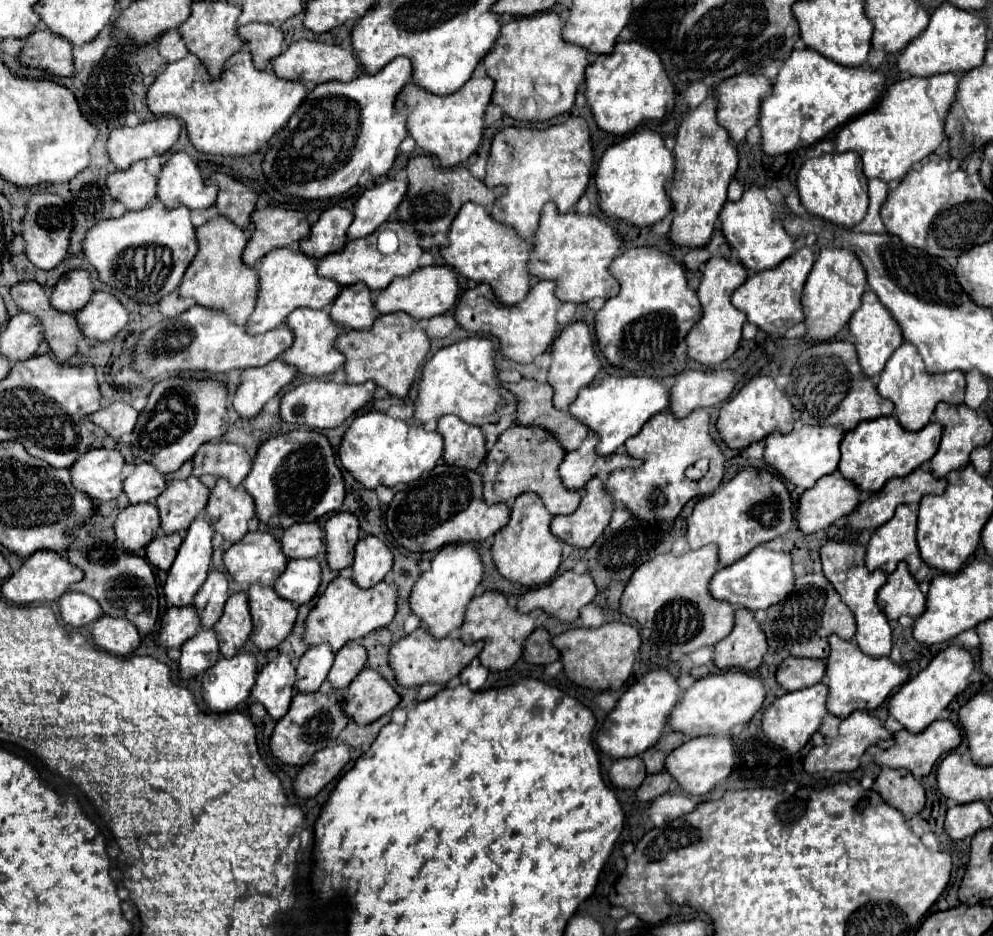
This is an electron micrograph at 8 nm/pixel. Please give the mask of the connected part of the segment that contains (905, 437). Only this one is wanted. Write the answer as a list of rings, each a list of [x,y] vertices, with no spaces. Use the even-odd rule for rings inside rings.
[[[893,416],[865,420],[859,428],[847,432],[841,444],[841,462],[839,472],[843,478],[857,484],[861,492],[877,492],[885,486],[887,480],[895,476],[907,476],[911,470],[923,466],[933,458],[941,440],[941,426],[937,422],[927,424],[919,432],[909,432],[899,426]]]

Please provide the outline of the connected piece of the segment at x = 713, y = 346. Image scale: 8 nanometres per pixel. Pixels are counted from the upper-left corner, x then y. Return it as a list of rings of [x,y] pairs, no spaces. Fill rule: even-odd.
[[[711,258],[705,264],[705,272],[701,278],[701,284],[697,288],[697,298],[703,310],[701,320],[689,330],[685,344],[687,344],[687,354],[691,360],[703,364],[703,366],[717,366],[723,360],[727,360],[739,346],[741,340],[741,328],[745,324],[745,314],[739,312],[731,304],[731,294],[739,284],[745,280],[745,268],[739,262],[729,262],[725,258]]]

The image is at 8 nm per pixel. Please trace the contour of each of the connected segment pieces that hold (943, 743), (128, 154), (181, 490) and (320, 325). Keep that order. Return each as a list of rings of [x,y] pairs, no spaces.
[[[935,720],[933,724],[929,724],[923,732],[919,734],[909,734],[907,730],[899,730],[893,734],[895,738],[895,746],[887,748],[887,750],[879,750],[875,748],[873,750],[873,758],[875,758],[875,764],[877,766],[889,766],[889,768],[905,768],[909,770],[915,778],[923,778],[927,776],[935,762],[949,750],[955,750],[961,742],[961,734],[959,730],[949,722],[949,720]]]
[[[157,118],[135,128],[121,126],[109,134],[107,156],[117,170],[127,170],[137,160],[165,154],[179,138],[179,132],[177,118]]]
[[[197,476],[171,482],[157,498],[161,530],[165,534],[187,532],[191,522],[201,516],[201,510],[205,510],[207,498],[209,488]]]
[[[297,308],[295,312],[289,314],[287,322],[285,322],[291,332],[293,332],[293,346],[287,348],[281,358],[285,364],[293,366],[293,368],[299,368],[297,372],[301,374],[307,374],[307,376],[313,376],[313,378],[319,378],[319,376],[327,376],[335,370],[339,370],[345,362],[343,354],[339,350],[335,350],[333,342],[335,338],[339,336],[341,332],[341,326],[333,324],[333,320],[329,318],[327,310],[311,310],[311,308]]]

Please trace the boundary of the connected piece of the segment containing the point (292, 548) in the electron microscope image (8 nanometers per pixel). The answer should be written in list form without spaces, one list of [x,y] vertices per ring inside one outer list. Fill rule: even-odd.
[[[293,524],[281,538],[287,558],[317,558],[325,554],[325,536],[317,524]]]

